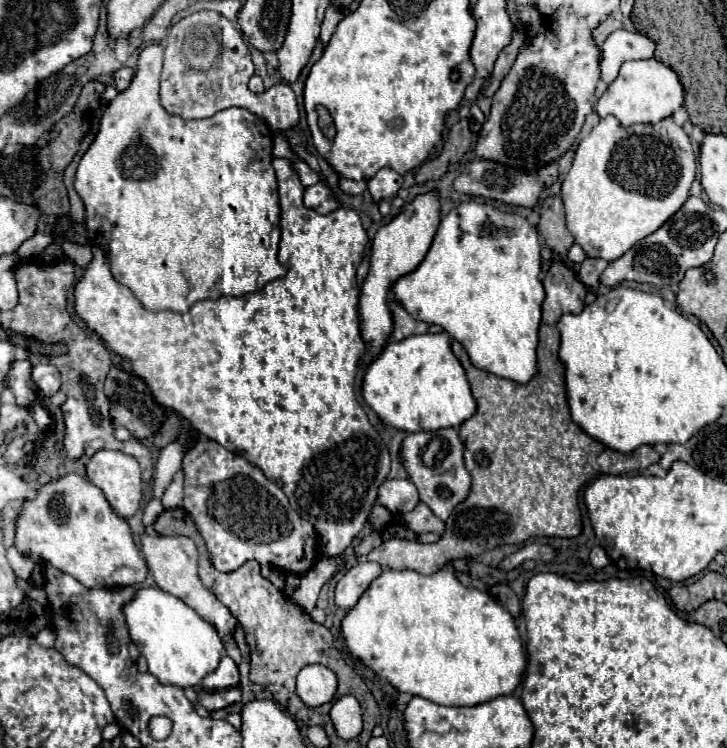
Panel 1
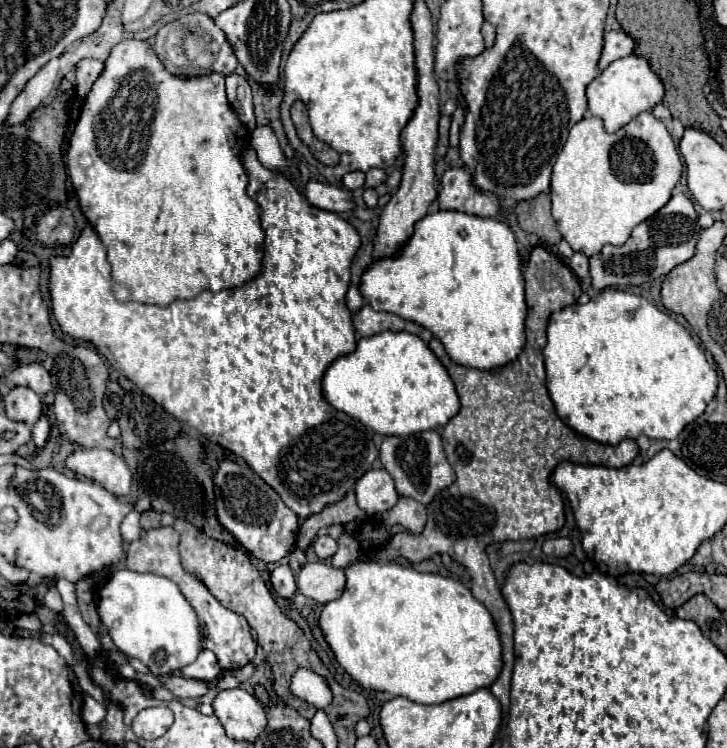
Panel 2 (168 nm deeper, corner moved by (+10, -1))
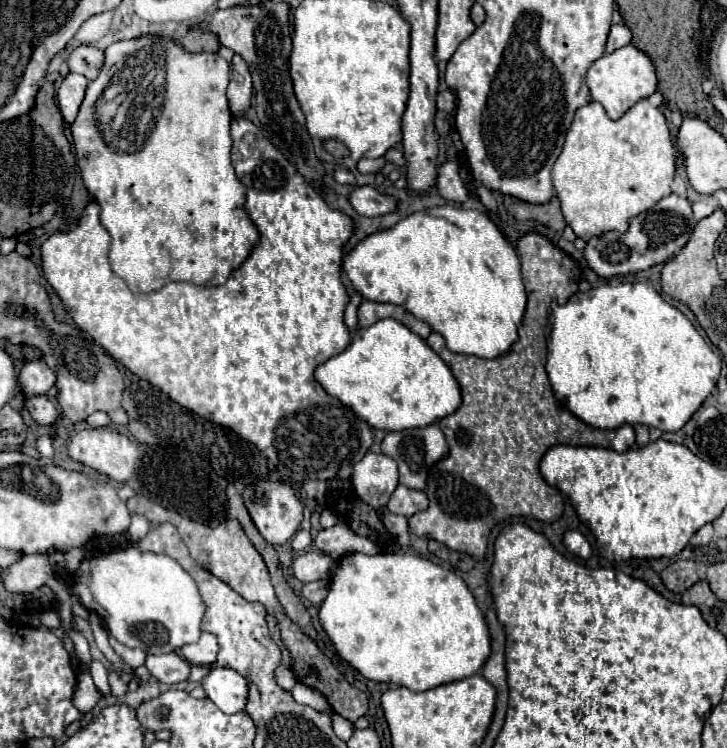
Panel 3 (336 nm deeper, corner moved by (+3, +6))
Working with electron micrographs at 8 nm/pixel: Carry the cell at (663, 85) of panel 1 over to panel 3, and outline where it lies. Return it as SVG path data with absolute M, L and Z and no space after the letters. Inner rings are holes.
M633 45L621 47L613 53L605 53L587 71L587 87L591 91L593 101L599 101L605 107L607 115L615 121L621 119L637 101L653 95L657 91L657 83L659 79L651 59Z

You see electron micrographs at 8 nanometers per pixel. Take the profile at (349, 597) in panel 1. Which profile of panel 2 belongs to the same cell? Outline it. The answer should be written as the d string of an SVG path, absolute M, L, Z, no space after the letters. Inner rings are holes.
M312 562L302 566L296 584L298 592L320 604L326 604L330 600L336 600L344 592L346 576L344 570L334 568L332 564Z

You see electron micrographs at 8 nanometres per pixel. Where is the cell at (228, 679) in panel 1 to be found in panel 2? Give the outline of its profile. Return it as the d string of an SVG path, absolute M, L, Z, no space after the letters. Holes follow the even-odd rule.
M206 648L198 654L198 658L194 660L194 664L188 664L180 672L182 672L184 678L194 678L194 680L204 680L204 682L216 680L222 674L222 670L220 670L220 666L216 662L214 652L206 650Z

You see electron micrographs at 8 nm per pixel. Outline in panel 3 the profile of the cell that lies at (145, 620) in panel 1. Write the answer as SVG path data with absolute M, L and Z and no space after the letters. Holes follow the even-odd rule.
M127 547L103 557L83 559L71 587L85 609L95 611L107 631L127 647L143 649L147 655L165 655L199 641L205 605L191 575L171 557Z

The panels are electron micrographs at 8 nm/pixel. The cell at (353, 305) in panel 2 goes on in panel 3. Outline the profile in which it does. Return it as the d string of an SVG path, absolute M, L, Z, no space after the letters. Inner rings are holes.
M355 293L355 295L351 297L347 309L345 309L345 323L347 323L347 327L349 327L351 331L357 329L357 307L359 307L361 301L363 301L363 297L361 297L359 293Z

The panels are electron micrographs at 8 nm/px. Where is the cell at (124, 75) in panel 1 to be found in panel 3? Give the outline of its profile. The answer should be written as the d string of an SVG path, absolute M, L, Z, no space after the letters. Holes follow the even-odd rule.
M81 45L69 55L67 65L71 73L79 73L93 81L99 75L99 69L103 67L103 51L91 45Z

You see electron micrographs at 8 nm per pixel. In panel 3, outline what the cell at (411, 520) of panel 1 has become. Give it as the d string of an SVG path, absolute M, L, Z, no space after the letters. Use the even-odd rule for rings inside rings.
M399 485L387 505L387 509L391 513L397 513L397 515L405 515L405 517L411 517L419 511L425 511L429 507L429 499L423 491L417 491L417 489L409 489L405 485Z

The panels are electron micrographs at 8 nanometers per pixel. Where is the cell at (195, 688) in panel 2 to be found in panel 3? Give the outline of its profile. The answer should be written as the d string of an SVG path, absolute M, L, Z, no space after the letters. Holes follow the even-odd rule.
M169 653L169 655L149 655L145 667L149 673L161 681L161 683L183 683L189 679L191 665L179 655L179 653Z

